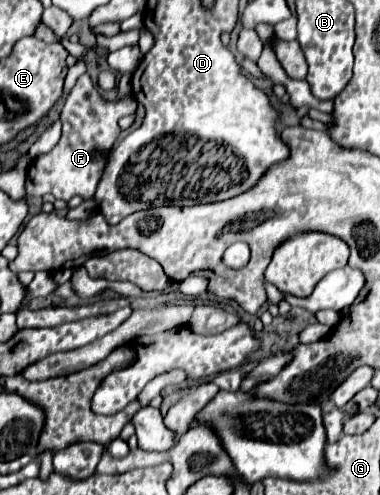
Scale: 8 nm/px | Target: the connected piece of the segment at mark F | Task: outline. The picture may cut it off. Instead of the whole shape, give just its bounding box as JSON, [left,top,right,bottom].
[27,74,137,202]

